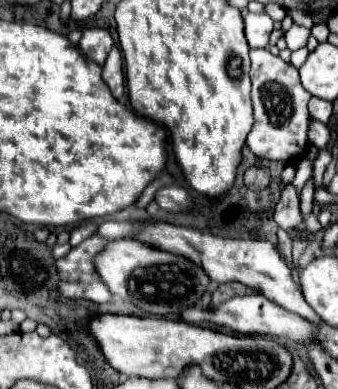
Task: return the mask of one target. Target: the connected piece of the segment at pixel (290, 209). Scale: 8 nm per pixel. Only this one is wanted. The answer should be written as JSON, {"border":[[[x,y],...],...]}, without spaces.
{"border":[[[287,186],[281,194],[279,204],[275,206],[275,220],[283,230],[293,230],[297,224],[303,222],[299,212],[299,194],[293,186]]]}

